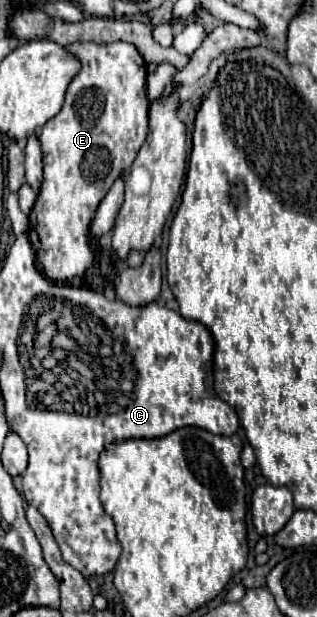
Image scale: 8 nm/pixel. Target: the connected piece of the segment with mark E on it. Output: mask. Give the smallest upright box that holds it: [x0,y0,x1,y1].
[28,41,150,283]

